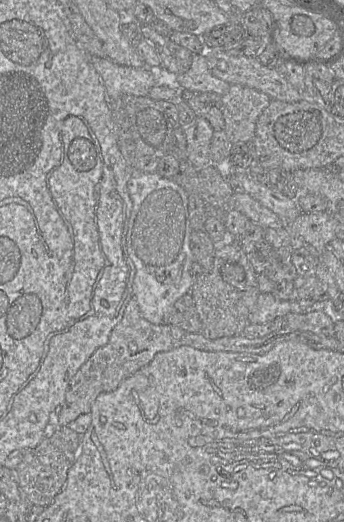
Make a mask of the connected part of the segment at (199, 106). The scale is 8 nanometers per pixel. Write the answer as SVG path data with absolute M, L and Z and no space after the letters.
M181 90L180 99L190 106L196 116L206 119L214 131L224 130L222 96L213 92Z

